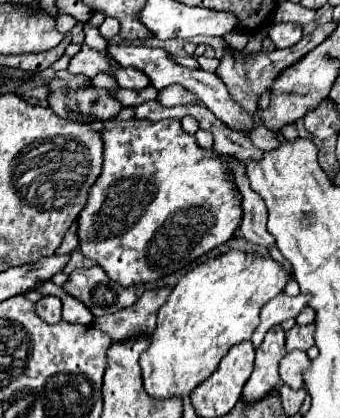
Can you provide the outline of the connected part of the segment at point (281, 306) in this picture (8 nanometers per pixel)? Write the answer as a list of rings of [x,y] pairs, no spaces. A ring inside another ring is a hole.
[[[280,293],[278,297],[274,297],[272,301],[268,301],[260,313],[260,325],[252,335],[252,343],[254,347],[260,345],[260,341],[264,339],[266,331],[290,317],[296,317],[300,313],[300,309],[304,309],[308,305],[308,295],[296,295],[296,297],[288,297],[286,293]]]

